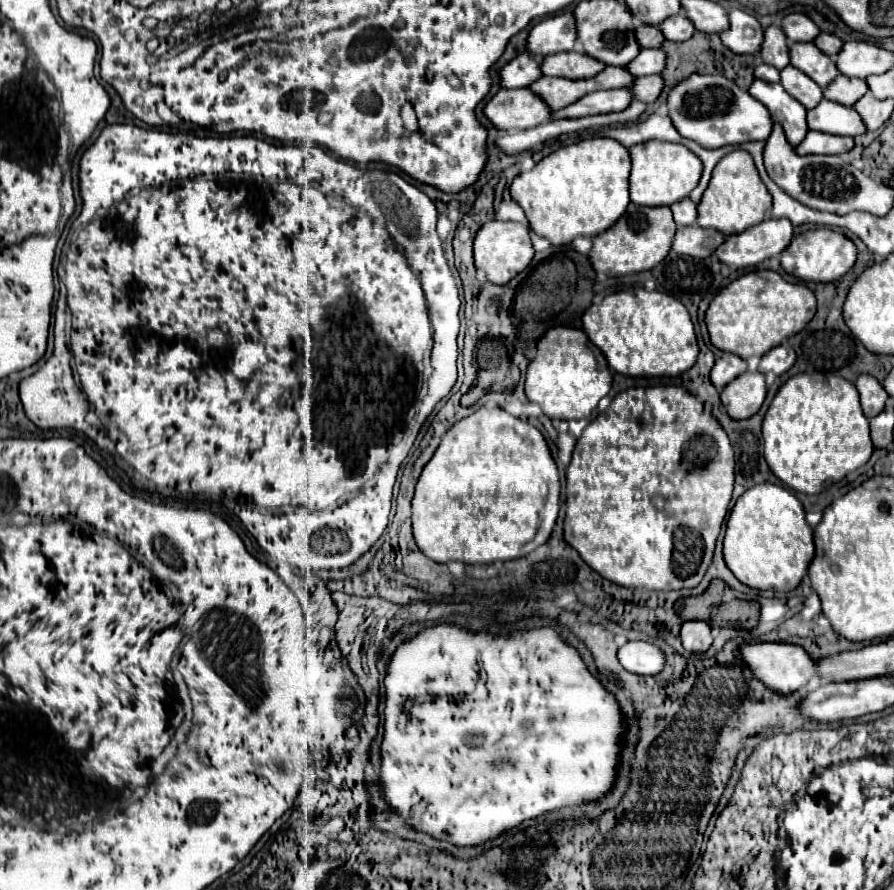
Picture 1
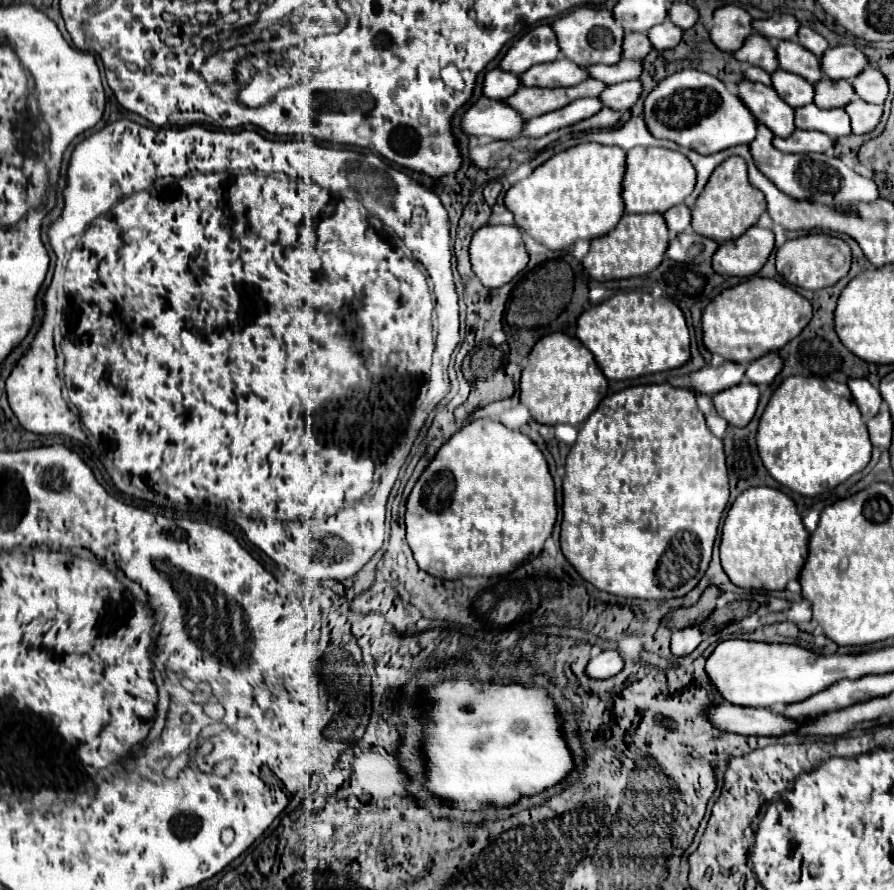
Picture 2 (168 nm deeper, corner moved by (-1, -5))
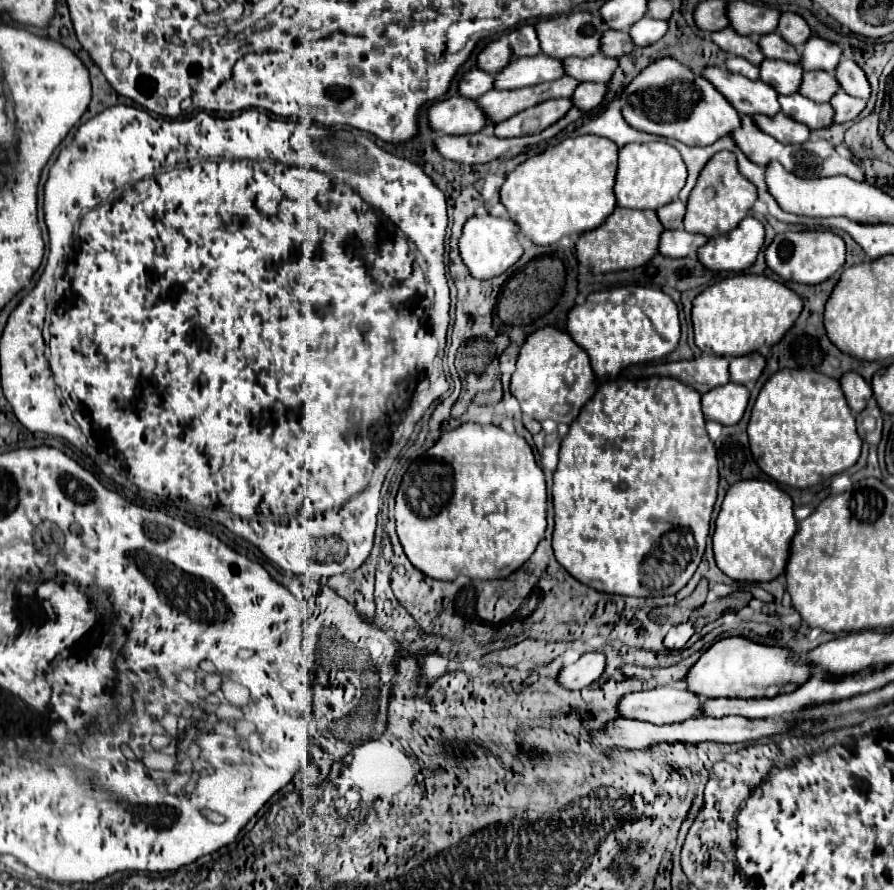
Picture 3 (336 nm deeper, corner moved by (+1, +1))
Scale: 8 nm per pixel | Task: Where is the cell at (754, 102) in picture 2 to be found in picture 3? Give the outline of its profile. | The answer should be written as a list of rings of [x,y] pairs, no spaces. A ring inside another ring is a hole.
[[[706,68],[702,74],[730,100],[738,114],[772,116],[780,112],[778,92],[762,80],[748,80],[746,76],[732,74],[726,68]]]

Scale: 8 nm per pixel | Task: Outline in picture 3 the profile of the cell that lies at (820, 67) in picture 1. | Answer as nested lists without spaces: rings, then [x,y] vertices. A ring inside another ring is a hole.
[[[778,32],[762,36],[758,44],[760,44],[762,54],[770,60],[786,60],[786,62],[794,62],[794,64],[800,62],[800,52],[794,46],[790,46],[788,42],[784,42],[784,38]]]

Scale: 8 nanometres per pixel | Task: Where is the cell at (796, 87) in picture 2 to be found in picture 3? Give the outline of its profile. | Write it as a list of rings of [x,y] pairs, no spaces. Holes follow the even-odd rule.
[[[764,60],[760,64],[760,80],[770,84],[778,94],[790,96],[798,92],[798,86],[802,84],[802,66],[790,64],[782,60]]]

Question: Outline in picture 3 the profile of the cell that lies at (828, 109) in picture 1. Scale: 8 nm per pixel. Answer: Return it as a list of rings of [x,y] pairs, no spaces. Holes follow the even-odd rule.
[[[798,92],[792,96],[778,96],[778,102],[786,116],[806,124],[810,130],[828,128],[830,124],[834,124],[834,108],[830,108],[828,104],[816,104]]]

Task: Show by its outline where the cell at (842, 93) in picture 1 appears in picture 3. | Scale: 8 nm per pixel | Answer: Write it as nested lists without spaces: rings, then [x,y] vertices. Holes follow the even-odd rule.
[[[816,70],[816,72],[804,72],[800,94],[814,100],[814,102],[830,102],[830,98],[840,90],[838,80],[834,74]]]

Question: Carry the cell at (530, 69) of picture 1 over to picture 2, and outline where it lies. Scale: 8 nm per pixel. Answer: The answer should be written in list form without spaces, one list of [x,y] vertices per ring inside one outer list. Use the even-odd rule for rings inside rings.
[[[494,68],[494,70],[486,72],[486,76],[484,76],[482,94],[492,100],[504,100],[504,98],[512,96],[512,92],[516,92],[518,88],[520,88],[518,76],[512,76],[510,72]]]

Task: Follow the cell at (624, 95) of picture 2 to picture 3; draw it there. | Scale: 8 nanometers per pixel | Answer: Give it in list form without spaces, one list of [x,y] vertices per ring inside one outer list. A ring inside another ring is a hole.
[[[584,82],[574,92],[572,102],[574,102],[576,108],[588,112],[588,110],[600,106],[604,98],[606,98],[606,84],[600,84],[600,82]]]

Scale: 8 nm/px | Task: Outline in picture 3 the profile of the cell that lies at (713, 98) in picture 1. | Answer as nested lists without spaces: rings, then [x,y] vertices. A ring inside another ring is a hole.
[[[662,58],[658,62],[652,62],[650,66],[646,66],[624,90],[622,98],[622,114],[626,118],[626,122],[640,130],[640,132],[648,132],[648,134],[656,134],[656,136],[664,136],[664,138],[674,138],[680,140],[686,146],[710,146],[714,144],[718,138],[732,134],[738,126],[742,126],[738,112],[734,110],[734,106],[730,106],[730,102],[700,74],[694,74],[688,66],[682,66],[680,62],[672,60],[672,58]]]

